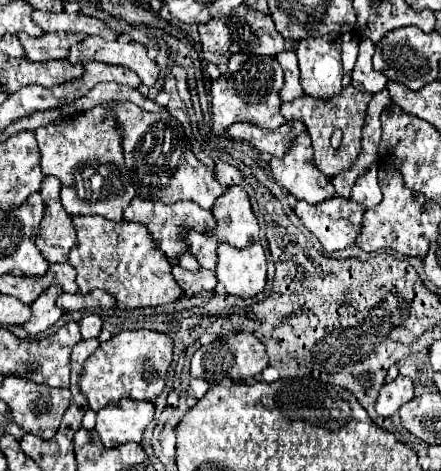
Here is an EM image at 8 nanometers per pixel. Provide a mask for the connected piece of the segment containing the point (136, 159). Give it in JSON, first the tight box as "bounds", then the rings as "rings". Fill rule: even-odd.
{"bounds":[104,102,224,210],"rings":[[[106,102],[104,106],[114,106],[116,110],[118,126],[124,134],[126,166],[134,176],[138,196],[162,204],[190,200],[196,202],[200,208],[210,210],[216,198],[224,194],[224,188],[218,184],[216,176],[194,156],[182,124],[176,122],[172,114],[150,114],[132,102]]]}

